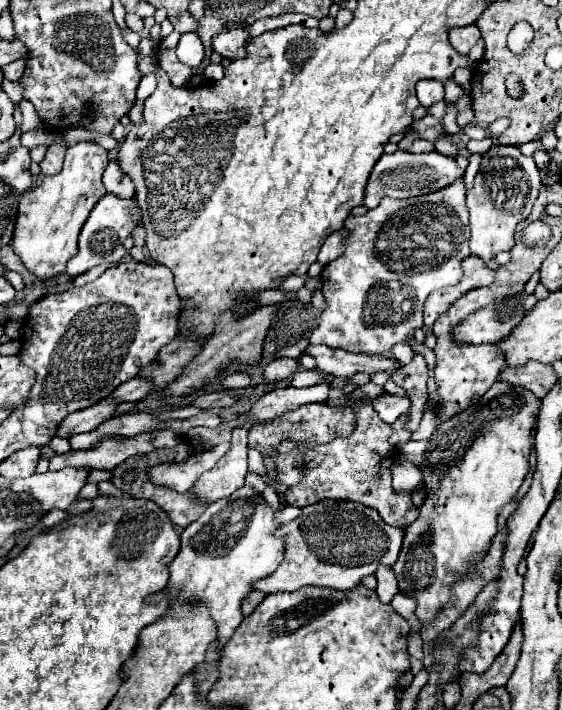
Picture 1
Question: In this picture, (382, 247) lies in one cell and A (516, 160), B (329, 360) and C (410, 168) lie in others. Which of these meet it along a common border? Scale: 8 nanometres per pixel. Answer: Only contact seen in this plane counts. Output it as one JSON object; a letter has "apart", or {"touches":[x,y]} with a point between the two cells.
{"A":{"touches":[468,223]},"B":{"touches":[349,350]},"C":{"touches":[415,196]}}

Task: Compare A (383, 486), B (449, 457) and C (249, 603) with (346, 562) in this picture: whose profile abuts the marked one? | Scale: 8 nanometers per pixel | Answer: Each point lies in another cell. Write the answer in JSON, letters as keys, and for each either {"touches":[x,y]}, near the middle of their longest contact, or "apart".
{"A":{"touches":[359,502]},"B":{"touches":[400,549]},"C":{"touches":[260,591]}}

